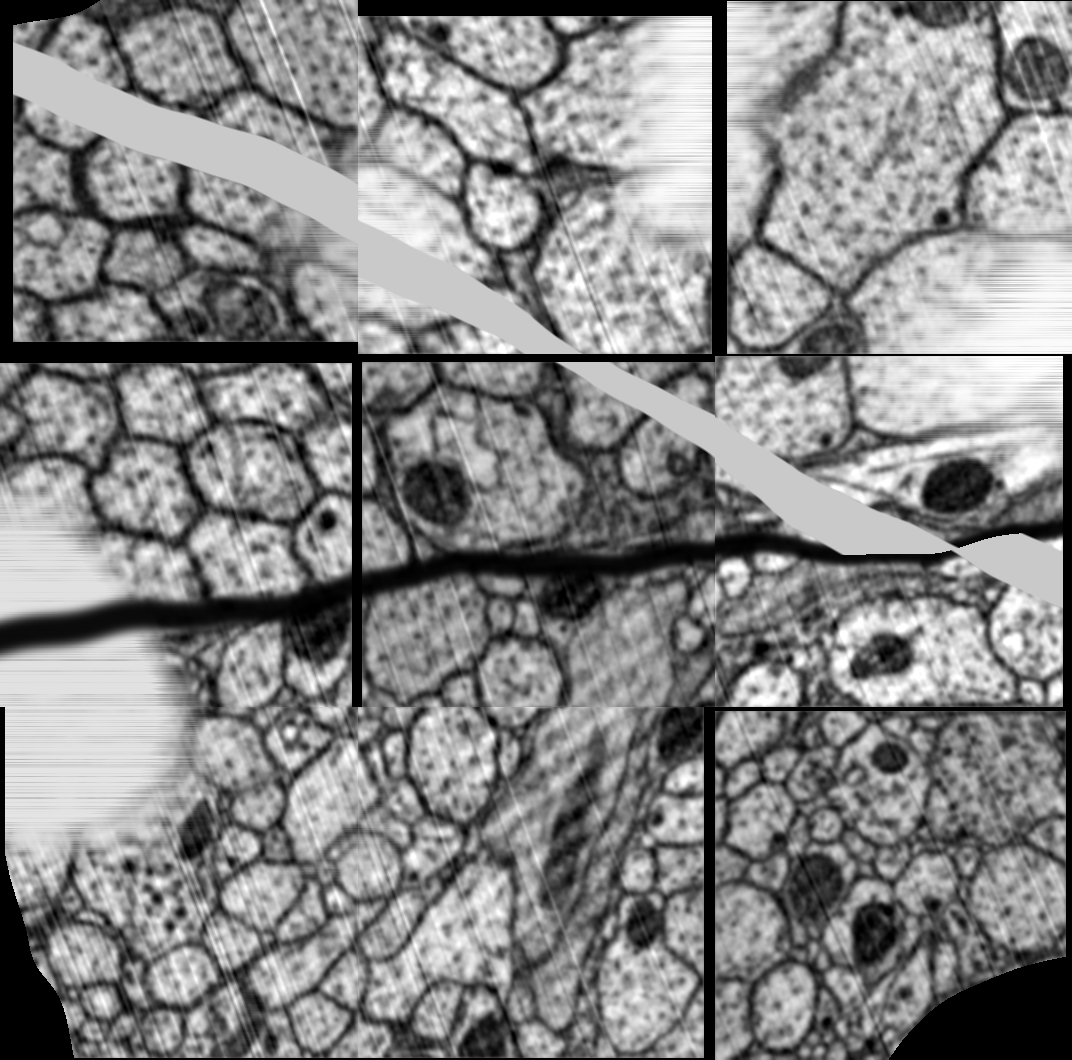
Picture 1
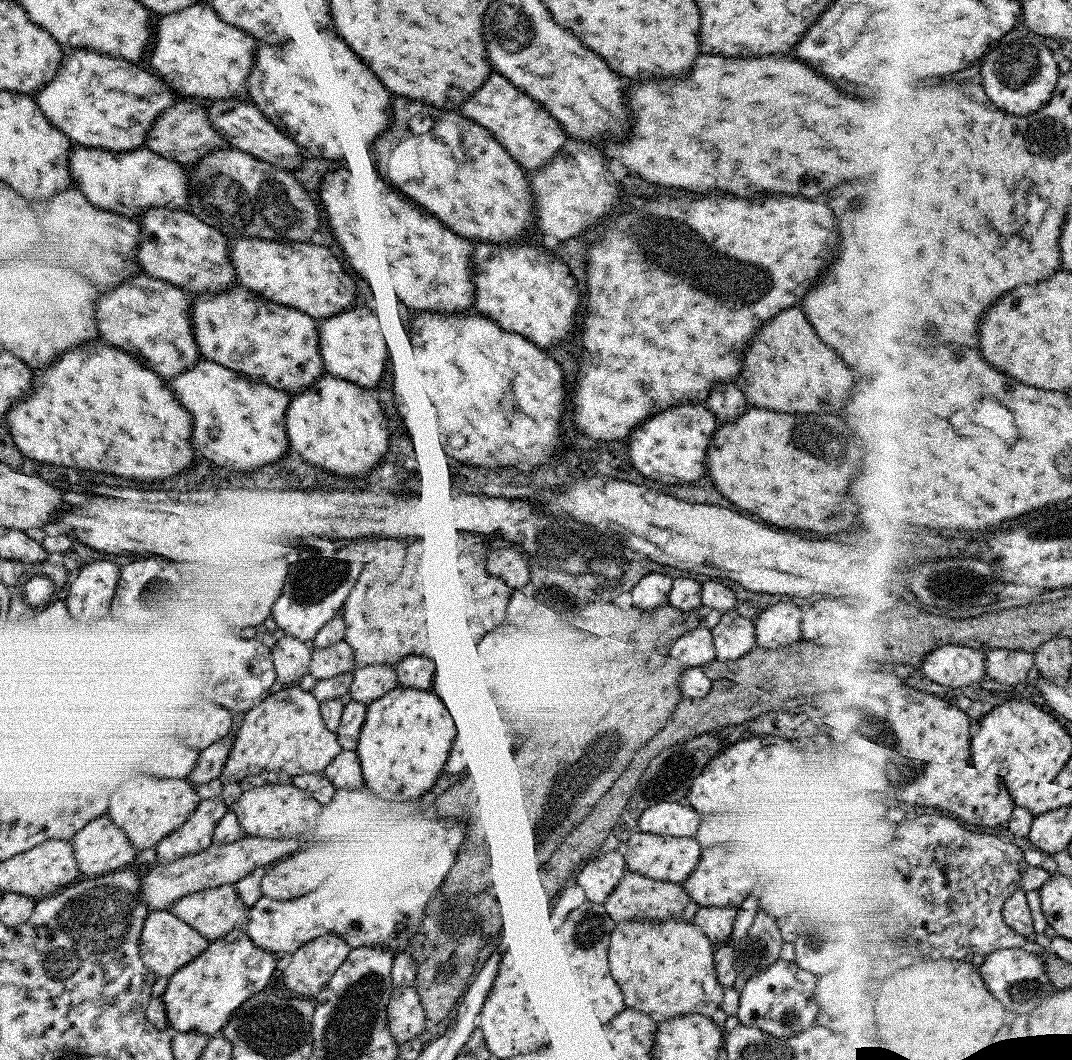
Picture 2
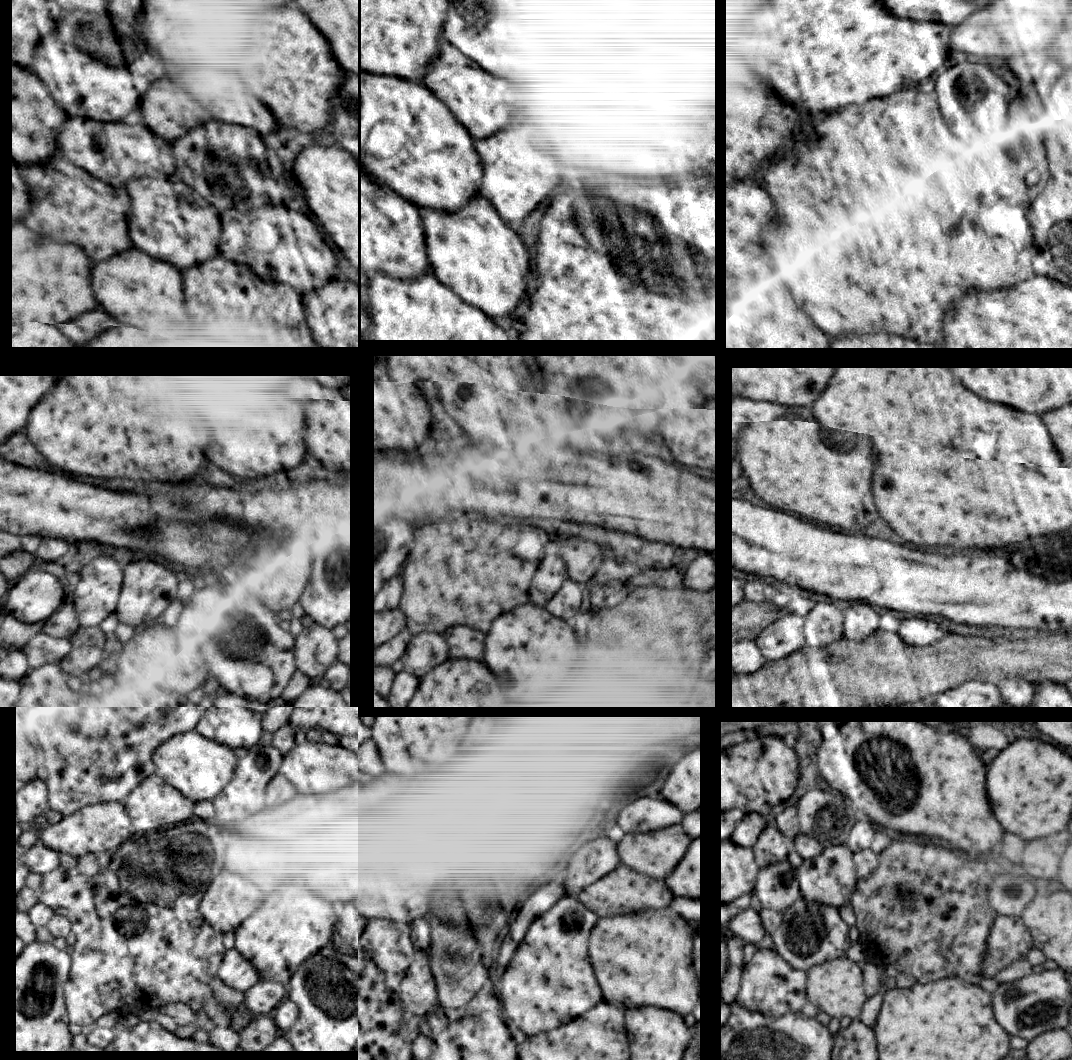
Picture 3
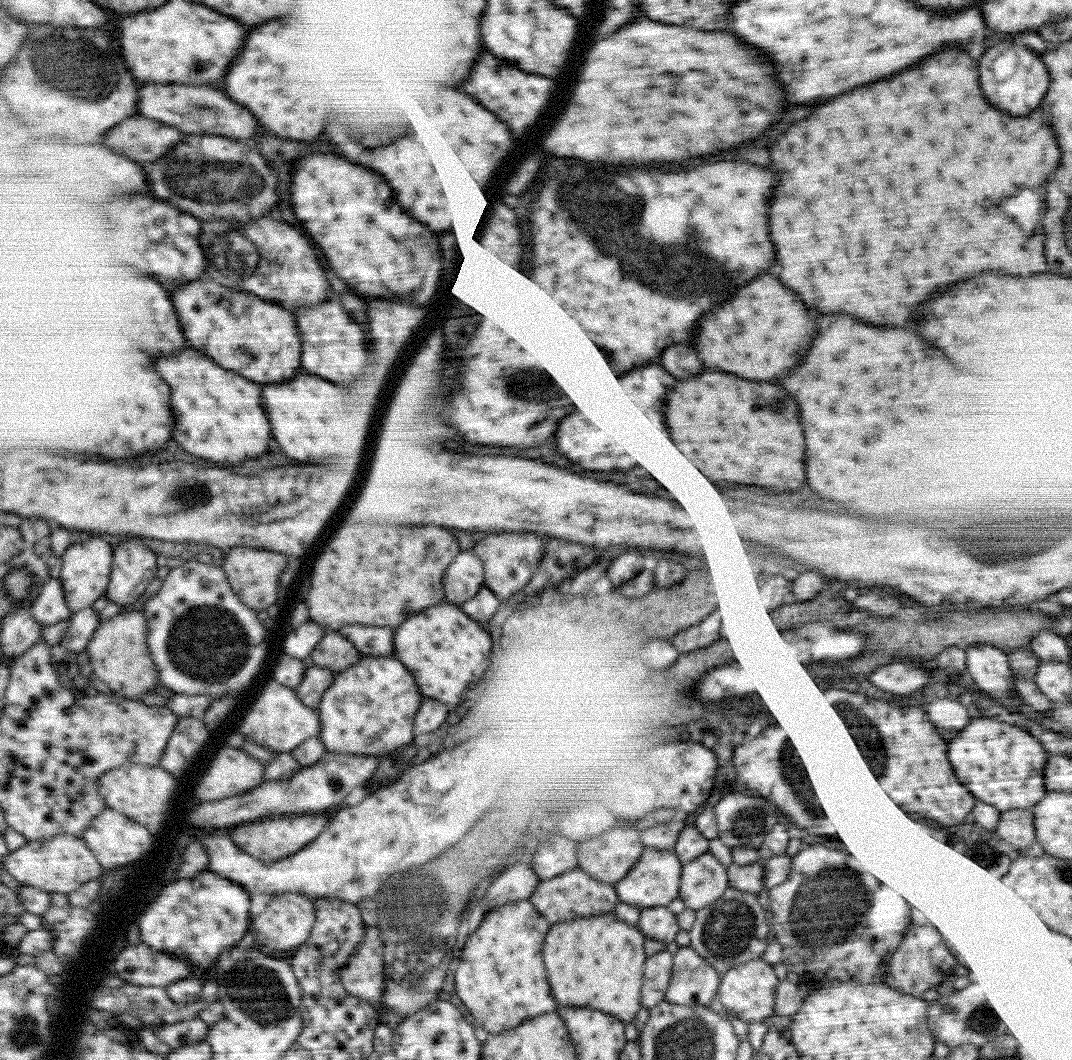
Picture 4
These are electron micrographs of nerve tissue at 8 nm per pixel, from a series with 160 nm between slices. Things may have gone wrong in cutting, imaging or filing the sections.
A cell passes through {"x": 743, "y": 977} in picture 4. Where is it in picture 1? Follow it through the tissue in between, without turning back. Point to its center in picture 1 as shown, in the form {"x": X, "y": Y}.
{"x": 927, "y": 887}

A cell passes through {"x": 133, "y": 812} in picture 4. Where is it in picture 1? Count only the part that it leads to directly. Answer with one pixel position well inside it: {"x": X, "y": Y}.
{"x": 261, "y": 895}

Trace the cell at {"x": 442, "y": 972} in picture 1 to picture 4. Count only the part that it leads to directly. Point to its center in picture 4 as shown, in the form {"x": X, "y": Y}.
{"x": 406, "y": 825}

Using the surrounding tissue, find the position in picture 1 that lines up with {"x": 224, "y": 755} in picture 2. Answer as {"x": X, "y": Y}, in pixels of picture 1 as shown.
{"x": 296, "y": 820}

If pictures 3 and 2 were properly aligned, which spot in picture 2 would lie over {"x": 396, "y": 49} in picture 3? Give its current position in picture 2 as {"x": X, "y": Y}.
{"x": 418, "y": 65}

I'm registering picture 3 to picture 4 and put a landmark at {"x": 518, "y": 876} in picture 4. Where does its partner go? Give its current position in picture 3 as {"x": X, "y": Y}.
{"x": 564, "y": 872}

